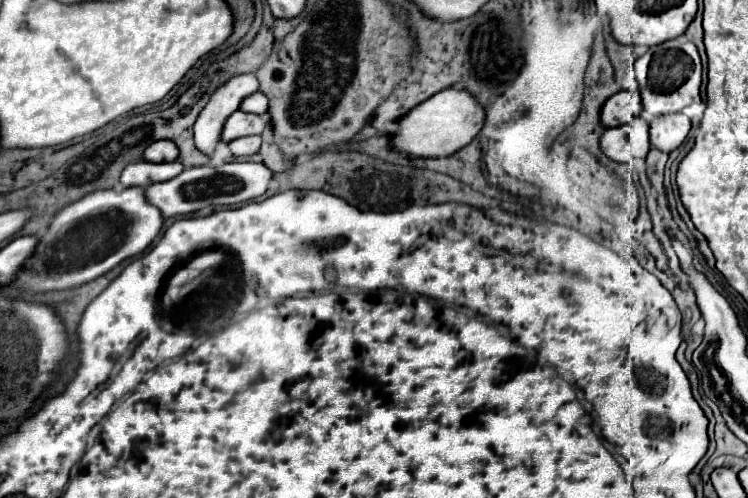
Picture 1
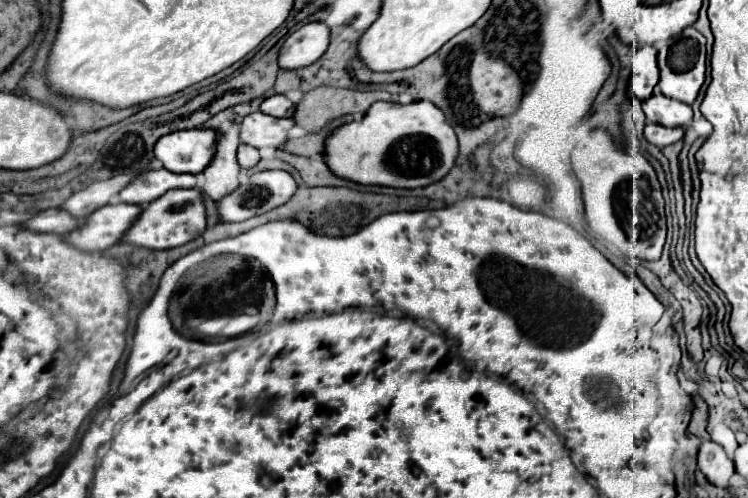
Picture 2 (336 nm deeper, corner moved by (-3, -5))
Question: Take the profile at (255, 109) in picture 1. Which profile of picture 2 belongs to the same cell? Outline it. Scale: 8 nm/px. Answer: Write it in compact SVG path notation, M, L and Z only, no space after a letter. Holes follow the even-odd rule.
M273 95L273 97L263 99L259 109L271 117L293 117L295 113L293 101L289 101L285 95Z

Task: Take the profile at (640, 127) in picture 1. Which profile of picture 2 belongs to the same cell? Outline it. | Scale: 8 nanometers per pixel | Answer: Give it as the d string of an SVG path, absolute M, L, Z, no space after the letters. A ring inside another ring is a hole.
M647 123L643 129L645 139L655 147L667 147L667 145L679 141L683 137L683 133L685 133L685 129L667 129L667 127L661 127L655 123Z

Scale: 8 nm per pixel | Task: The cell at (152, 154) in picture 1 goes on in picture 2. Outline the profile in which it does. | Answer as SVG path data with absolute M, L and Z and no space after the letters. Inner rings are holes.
M189 129L165 135L155 145L155 157L165 169L175 173L199 173L213 157L213 147L219 131Z

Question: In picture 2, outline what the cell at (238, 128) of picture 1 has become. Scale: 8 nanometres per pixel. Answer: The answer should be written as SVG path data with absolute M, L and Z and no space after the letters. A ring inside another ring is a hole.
M255 111L249 113L241 123L241 141L257 149L281 147L287 139L287 131L293 125L293 119L277 119L261 111Z

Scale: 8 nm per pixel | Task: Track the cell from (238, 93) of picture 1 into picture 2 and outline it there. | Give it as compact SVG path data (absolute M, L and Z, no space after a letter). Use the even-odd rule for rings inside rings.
M235 123L225 129L215 143L215 155L213 161L203 171L205 185L203 191L213 201L219 201L223 195L237 189L239 181L239 163L237 163L237 147L239 147L239 129Z

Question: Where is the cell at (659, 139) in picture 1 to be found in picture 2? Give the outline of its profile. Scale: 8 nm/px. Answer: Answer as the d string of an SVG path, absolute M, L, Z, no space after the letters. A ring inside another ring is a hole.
M661 93L651 95L647 101L643 101L643 111L647 115L647 121L667 125L667 127L683 127L687 129L693 119L693 109L681 101L673 101Z

